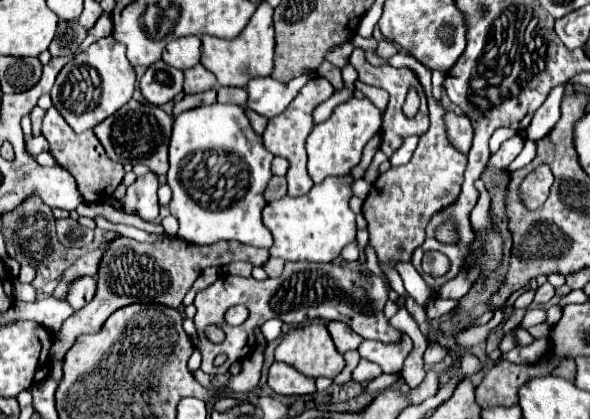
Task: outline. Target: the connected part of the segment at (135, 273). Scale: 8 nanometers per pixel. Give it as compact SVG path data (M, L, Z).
M117 235L105 247L105 253L99 261L97 271L97 291L89 305L75 311L53 337L51 359L63 359L69 347L75 343L75 337L85 333L97 333L107 317L117 309L131 303L161 303L167 307L179 307L185 293L193 281L201 275L205 267L229 265L233 261L249 261L251 265L263 265L269 259L267 249L243 245L239 241L219 241L215 245L187 245L183 239L167 239L161 243L139 243L135 239Z

